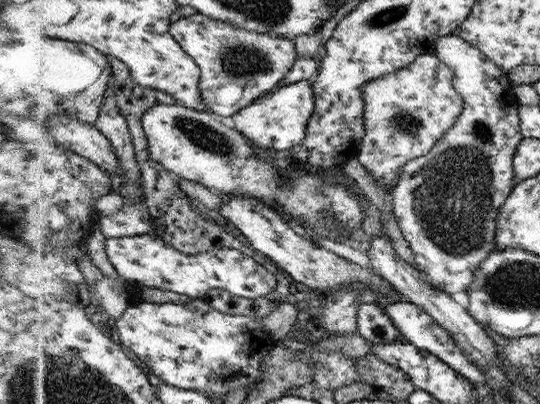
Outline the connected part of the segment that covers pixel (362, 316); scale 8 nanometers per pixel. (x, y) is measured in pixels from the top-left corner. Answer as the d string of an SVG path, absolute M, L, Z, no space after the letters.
M373 299L359 305L357 313L358 333L371 345L391 344L403 340L398 328L395 328L392 318L382 306Z

